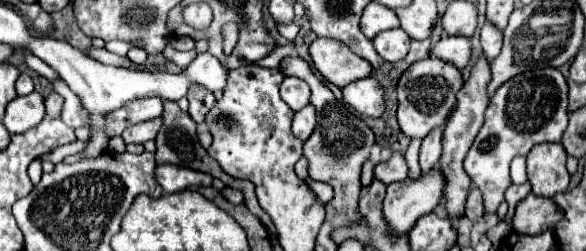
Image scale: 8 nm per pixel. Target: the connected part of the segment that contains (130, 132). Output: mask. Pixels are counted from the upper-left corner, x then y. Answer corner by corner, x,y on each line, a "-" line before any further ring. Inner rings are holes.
157,119
157,121
137,123
137,125
129,127
129,129
125,129
121,137
123,137
123,141
125,141
127,145
129,145
129,143
143,145
143,143
145,143
145,141
149,141
149,139
155,139
155,135
157,135
159,127
161,127
161,119

